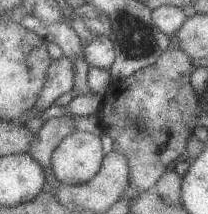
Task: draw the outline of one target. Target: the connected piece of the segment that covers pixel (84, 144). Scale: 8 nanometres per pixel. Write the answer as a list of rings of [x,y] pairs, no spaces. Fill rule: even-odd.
[[[76,130],[55,149],[51,168],[60,183],[76,186],[92,181],[100,173],[104,161],[102,139]]]

